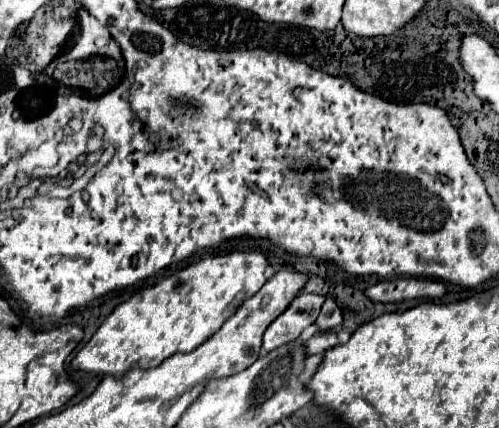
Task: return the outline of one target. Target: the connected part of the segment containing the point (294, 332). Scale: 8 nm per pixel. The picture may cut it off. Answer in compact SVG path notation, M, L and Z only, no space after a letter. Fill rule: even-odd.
M314 293L296 295L292 303L286 307L286 311L268 325L262 347L266 351L272 351L284 343L296 341L300 333L316 321L322 303L324 303L322 295L314 295Z

